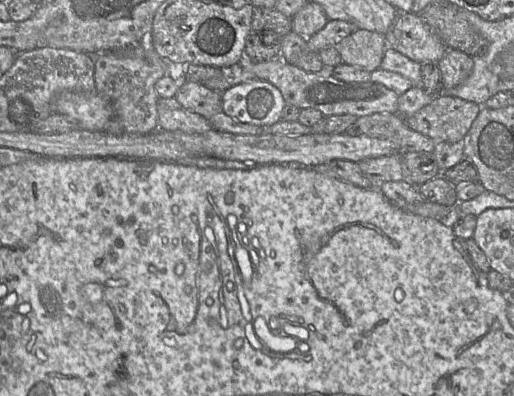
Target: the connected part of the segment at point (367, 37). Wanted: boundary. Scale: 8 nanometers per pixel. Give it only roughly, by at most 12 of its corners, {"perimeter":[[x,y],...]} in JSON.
{"perimeter":[[357,29],[340,42],[343,63],[380,68],[385,35]]}

